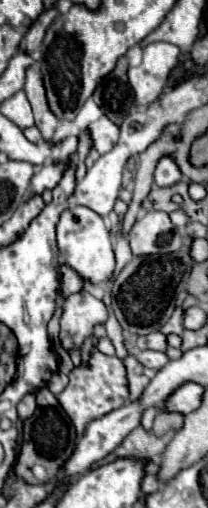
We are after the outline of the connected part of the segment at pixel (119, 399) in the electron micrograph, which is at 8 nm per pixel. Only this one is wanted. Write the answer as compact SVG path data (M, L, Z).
M92 347L90 361L86 365L82 363L82 365L74 367L74 371L70 373L70 383L58 395L58 401L64 407L64 411L68 413L68 417L72 419L78 435L82 435L82 429L86 423L110 413L112 409L118 409L120 405L124 405L126 395L128 395L128 383L126 383L124 365L120 363L120 359L108 357L108 355L100 353L96 347Z

